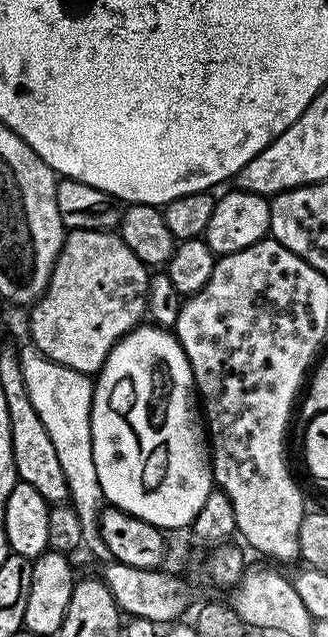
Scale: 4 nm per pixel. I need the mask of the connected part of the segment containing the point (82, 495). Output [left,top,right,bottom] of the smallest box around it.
[21,353,104,536]

